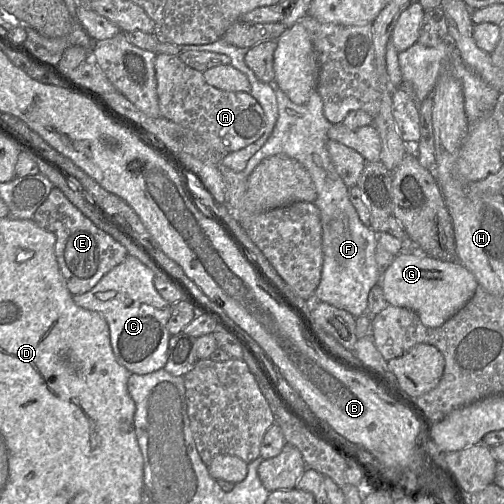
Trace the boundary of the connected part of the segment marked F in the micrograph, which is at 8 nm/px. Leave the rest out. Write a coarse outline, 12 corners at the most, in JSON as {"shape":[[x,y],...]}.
{"shape":[[277,87],[278,118],[248,160],[285,154],[317,192],[324,252],[312,303],[355,318],[407,246],[360,220],[327,150],[319,93]]}

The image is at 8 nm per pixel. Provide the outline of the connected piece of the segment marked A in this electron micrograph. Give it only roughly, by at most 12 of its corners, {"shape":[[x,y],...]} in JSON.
{"shape":[[175,55],[154,64],[160,117],[223,155],[263,135],[250,93],[209,85]]}

